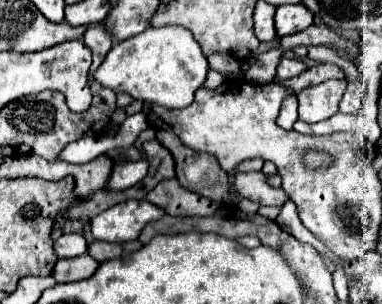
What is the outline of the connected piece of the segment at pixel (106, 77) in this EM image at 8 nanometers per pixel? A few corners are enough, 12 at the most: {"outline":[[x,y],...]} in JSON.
{"outline":[[179,26],[115,42],[93,78],[185,108],[209,72]]}

